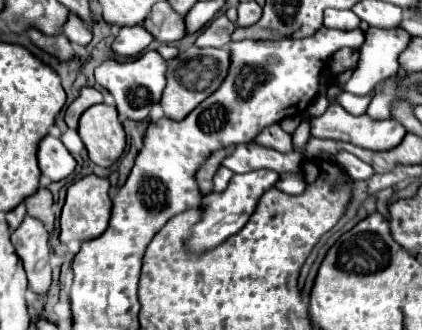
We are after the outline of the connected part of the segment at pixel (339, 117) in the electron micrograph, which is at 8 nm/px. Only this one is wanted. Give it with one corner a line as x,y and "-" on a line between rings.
330,105
324,115
310,119
310,135
320,137
320,139
346,141
346,143
352,143
352,145
358,145
364,149
372,149
372,151
386,151
386,149
396,147
402,141
402,137
406,135
406,129
404,129
404,125
400,125
400,121
394,121
392,117
386,121
374,121
366,113
354,117
354,115
346,113
340,105

